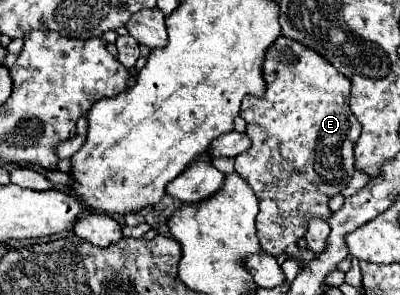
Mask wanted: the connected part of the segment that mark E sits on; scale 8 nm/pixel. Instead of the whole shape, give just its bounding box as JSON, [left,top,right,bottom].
[236,37,362,263]

